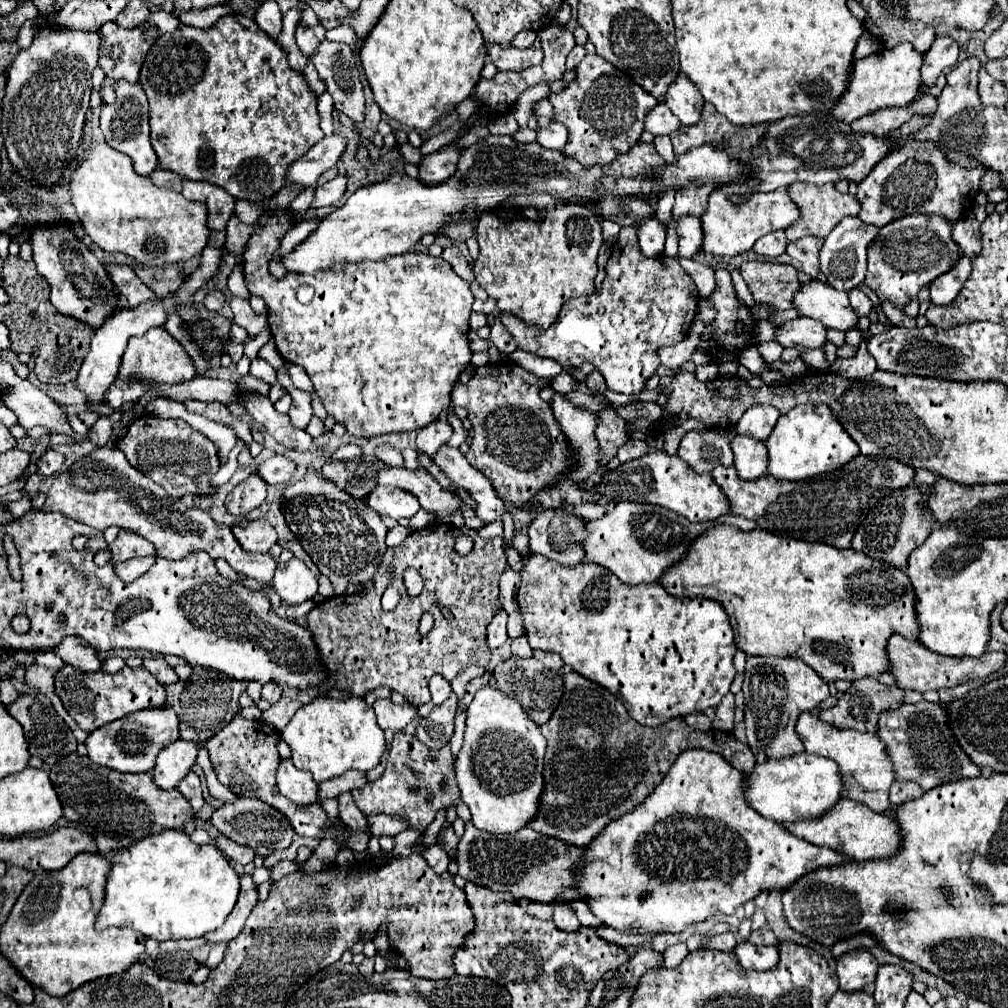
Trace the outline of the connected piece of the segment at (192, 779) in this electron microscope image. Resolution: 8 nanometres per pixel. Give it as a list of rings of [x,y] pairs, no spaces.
[[[189,771],[187,777],[183,777],[183,779],[179,781],[177,791],[189,801],[189,805],[191,805],[195,811],[199,811],[199,809],[203,807],[205,801],[203,801],[203,795],[201,795],[201,783],[199,783],[199,777],[197,777],[193,771]]]

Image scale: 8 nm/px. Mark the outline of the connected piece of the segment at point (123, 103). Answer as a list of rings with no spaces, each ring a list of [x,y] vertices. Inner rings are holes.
[[[125,79],[117,81],[115,103],[103,107],[101,117],[99,117],[99,127],[105,135],[107,145],[111,145],[113,149],[131,157],[135,173],[151,175],[155,171],[155,167],[157,167],[155,151],[151,149],[151,143],[149,143],[149,105],[147,105],[145,91],[141,89],[141,83],[129,83]]]

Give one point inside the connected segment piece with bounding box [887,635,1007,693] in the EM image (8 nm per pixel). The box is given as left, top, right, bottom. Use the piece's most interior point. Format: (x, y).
(915, 668)

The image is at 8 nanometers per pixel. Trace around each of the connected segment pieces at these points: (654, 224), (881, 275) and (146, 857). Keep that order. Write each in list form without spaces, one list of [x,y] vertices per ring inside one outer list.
[[[647,217],[637,227],[639,247],[647,257],[661,257],[665,245],[665,225],[657,217]]]
[[[907,215],[891,225],[879,229],[877,239],[869,245],[869,267],[865,285],[871,287],[879,299],[889,299],[901,307],[913,299],[921,287],[935,281],[939,275],[951,271],[961,257],[959,245],[953,241],[953,223],[941,215]]]
[[[165,829],[161,833],[153,833],[133,845],[125,847],[121,853],[111,857],[111,869],[107,873],[105,899],[103,907],[97,915],[95,929],[107,927],[131,927],[143,937],[155,941],[167,939],[193,939],[203,937],[207,931],[223,925],[231,909],[235,907],[239,895],[239,875],[223,857],[223,853],[215,845],[195,845],[185,831]]]

